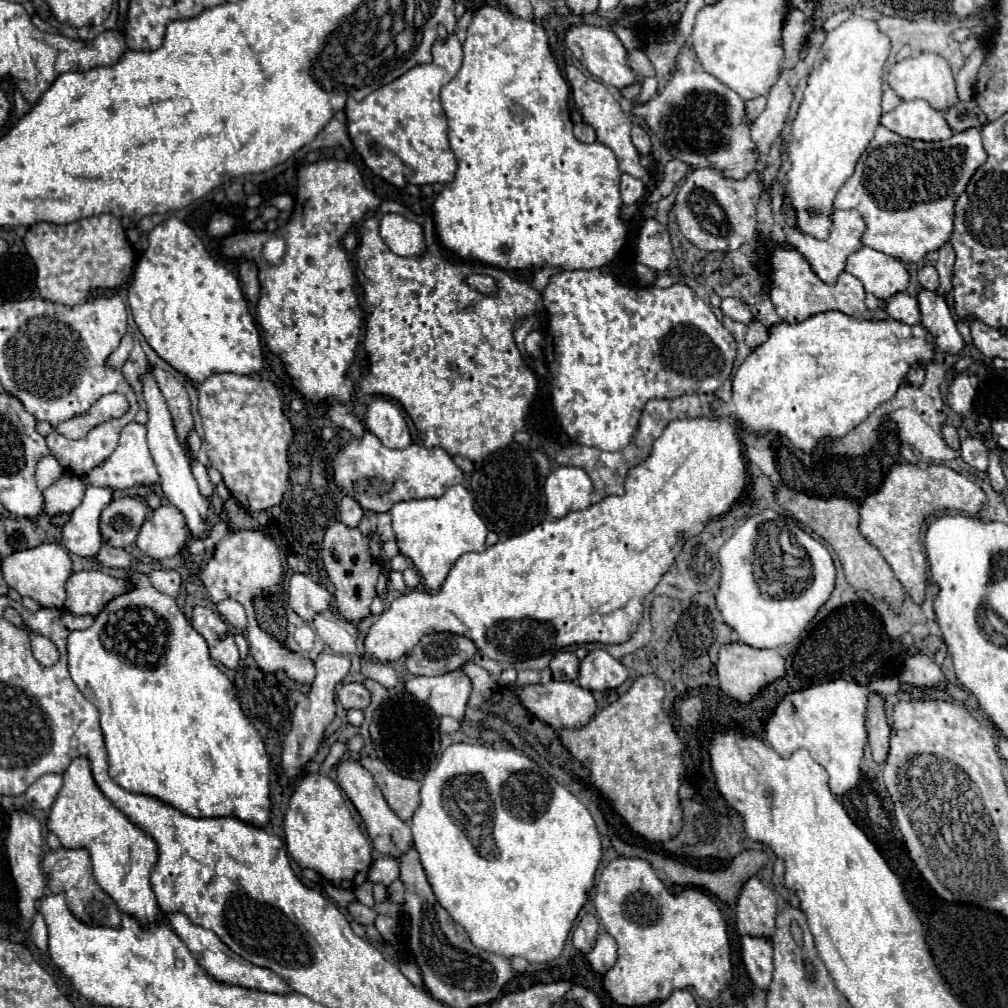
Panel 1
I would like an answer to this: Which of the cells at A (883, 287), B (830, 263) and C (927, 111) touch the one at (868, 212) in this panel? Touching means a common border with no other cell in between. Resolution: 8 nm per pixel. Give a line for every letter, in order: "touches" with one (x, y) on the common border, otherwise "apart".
A: touches (886, 253)
B: touches (861, 217)
C: touches (914, 139)

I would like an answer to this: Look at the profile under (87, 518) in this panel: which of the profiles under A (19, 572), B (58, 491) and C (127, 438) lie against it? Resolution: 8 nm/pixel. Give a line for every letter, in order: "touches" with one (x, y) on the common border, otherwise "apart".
A: touches (66, 548)
B: touches (80, 501)
C: touches (102, 486)

